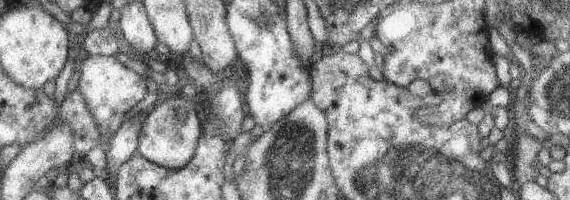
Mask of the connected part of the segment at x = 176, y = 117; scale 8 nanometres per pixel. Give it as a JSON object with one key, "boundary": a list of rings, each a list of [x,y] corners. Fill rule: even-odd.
{"boundary":[[[170,96],[160,105],[152,107],[140,132],[138,151],[160,166],[168,167],[170,170],[180,170],[188,166],[196,156],[202,136],[202,120],[198,116],[196,104],[188,96]]]}

